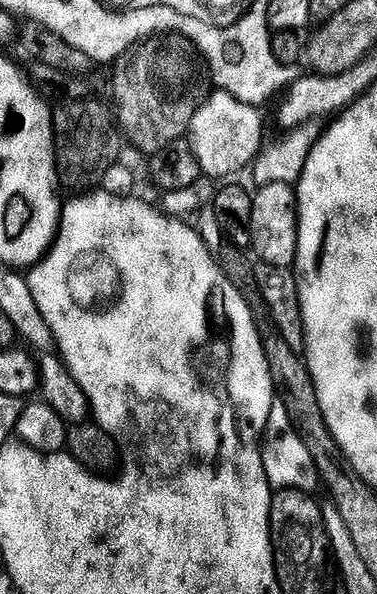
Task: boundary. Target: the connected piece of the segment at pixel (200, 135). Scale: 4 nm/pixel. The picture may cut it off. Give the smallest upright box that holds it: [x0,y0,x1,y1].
[188,90,264,180]

